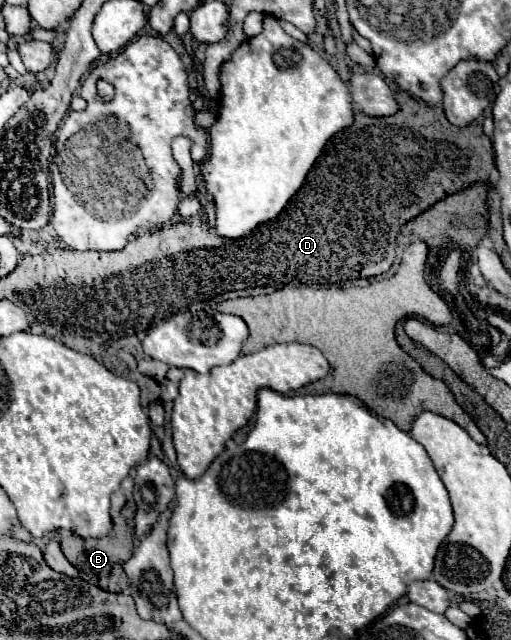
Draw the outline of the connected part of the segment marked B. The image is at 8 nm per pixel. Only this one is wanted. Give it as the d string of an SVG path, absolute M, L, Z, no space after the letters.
M131 520L129 522L115 522L113 530L105 538L79 538L75 532L63 530L59 534L59 542L61 542L65 558L79 570L83 580L93 582L107 592L125 592L129 588L123 564L131 558L133 548L135 548Z

